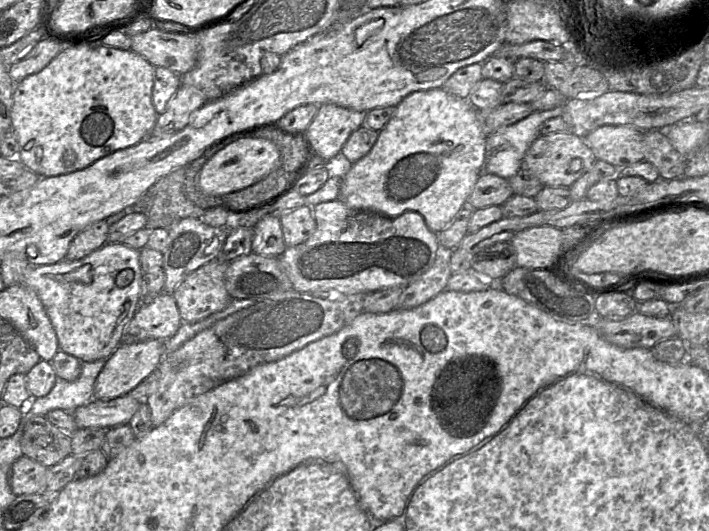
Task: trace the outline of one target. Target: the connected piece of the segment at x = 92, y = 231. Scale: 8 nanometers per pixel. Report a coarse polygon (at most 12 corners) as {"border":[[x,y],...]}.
{"border":[[101,220],[79,232],[66,259],[80,260],[108,241]]}

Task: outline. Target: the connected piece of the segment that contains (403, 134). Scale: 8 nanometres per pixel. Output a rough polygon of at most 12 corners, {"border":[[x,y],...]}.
{"border":[[396,107],[338,200],[445,229],[484,172],[477,110]]}

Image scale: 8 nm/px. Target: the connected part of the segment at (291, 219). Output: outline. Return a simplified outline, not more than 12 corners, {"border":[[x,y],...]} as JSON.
{"border":[[312,207],[279,216],[287,247],[305,242],[315,231]]}

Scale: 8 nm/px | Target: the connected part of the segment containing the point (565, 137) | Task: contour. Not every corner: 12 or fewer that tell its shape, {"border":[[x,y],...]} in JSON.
{"border":[[577,131],[540,135],[521,169],[569,188],[596,157]]}

